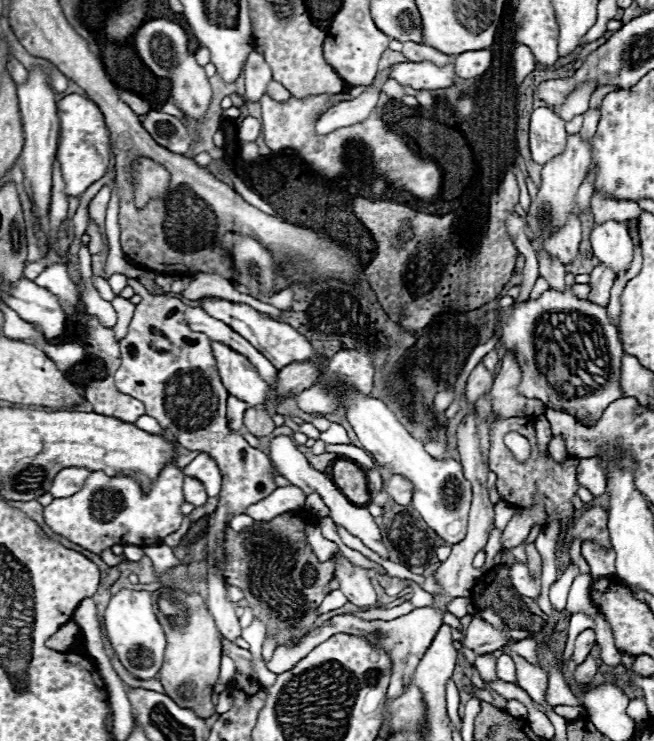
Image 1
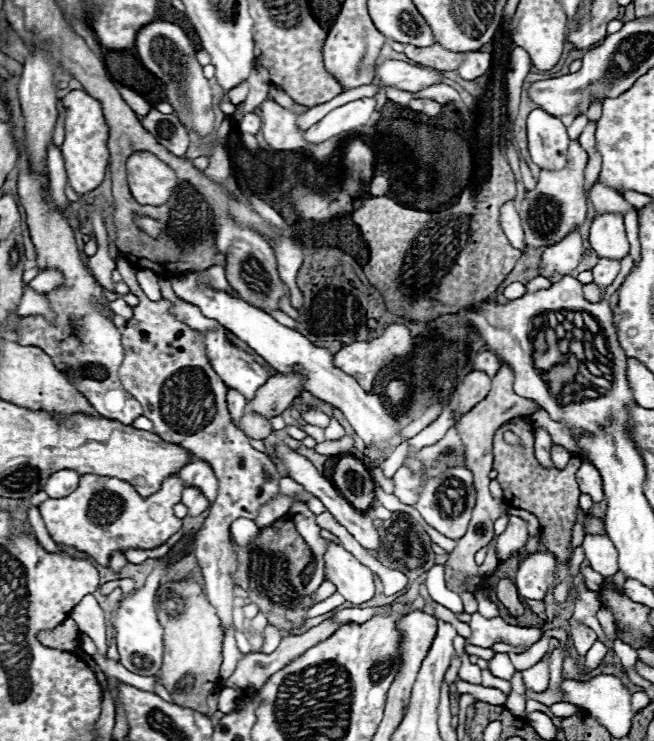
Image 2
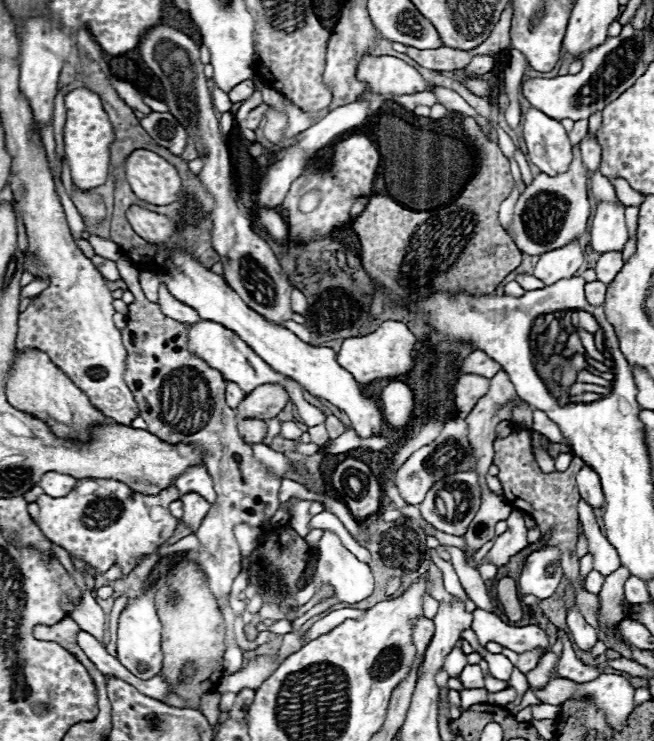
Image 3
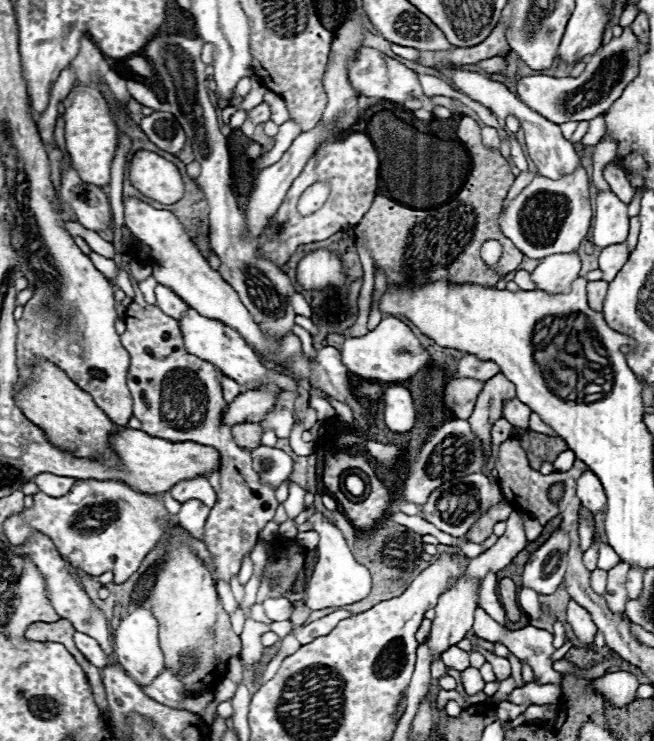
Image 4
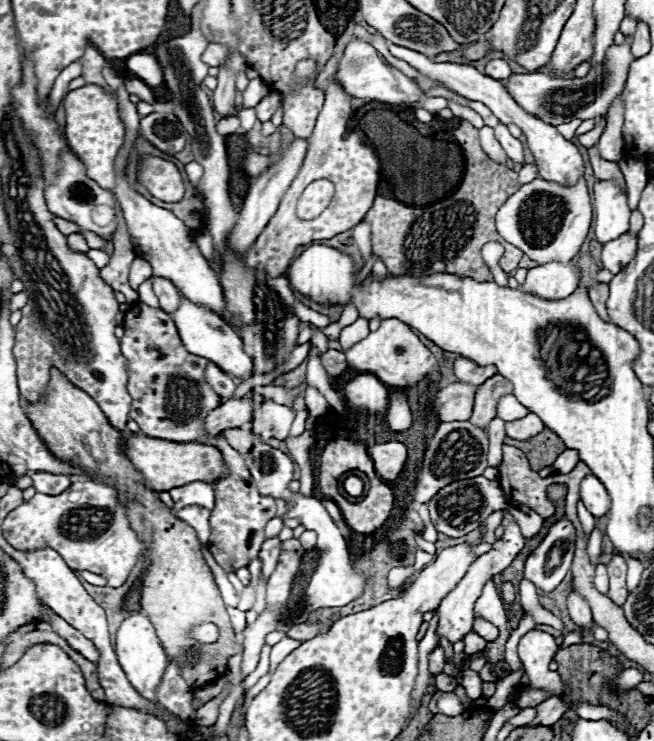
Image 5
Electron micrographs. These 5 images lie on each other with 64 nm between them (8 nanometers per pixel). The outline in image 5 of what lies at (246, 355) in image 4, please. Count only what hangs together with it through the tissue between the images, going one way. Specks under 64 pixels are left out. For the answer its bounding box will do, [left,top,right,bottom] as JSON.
[170,294,252,378]

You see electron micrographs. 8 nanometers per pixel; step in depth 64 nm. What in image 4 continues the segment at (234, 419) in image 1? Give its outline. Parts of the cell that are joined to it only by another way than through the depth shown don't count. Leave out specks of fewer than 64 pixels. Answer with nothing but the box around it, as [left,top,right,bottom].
[216,370,240,402]

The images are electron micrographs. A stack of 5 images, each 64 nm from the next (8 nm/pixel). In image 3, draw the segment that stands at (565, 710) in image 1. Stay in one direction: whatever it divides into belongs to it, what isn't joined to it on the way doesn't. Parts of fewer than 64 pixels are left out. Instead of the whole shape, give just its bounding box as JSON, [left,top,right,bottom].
[532,704,560,720]

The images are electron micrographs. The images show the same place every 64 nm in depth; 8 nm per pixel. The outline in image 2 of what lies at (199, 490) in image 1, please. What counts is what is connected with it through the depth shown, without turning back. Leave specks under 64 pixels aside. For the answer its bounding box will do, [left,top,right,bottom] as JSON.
[182,488,210,516]

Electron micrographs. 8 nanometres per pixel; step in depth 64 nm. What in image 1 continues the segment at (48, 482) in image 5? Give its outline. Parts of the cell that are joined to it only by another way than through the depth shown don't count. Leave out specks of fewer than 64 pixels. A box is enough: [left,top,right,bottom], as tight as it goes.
[48,468,88,498]

